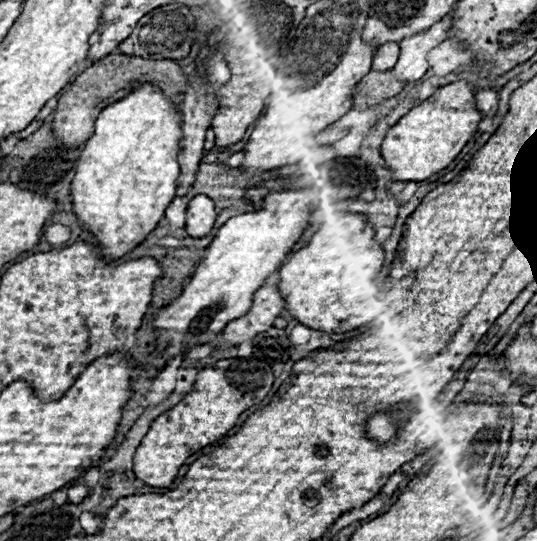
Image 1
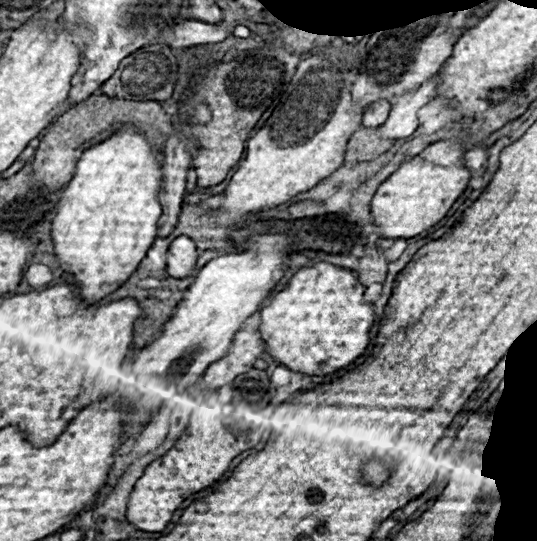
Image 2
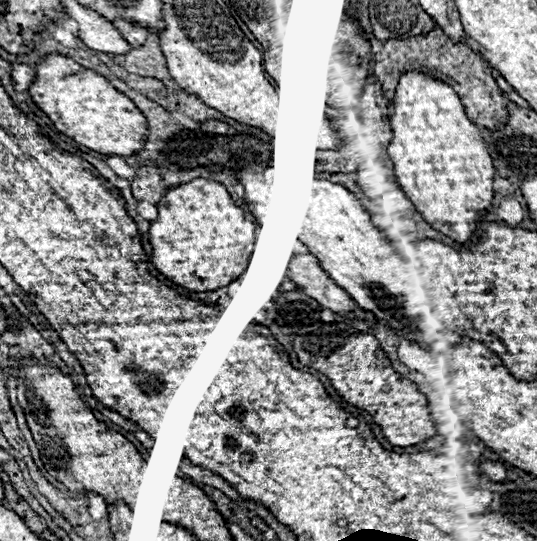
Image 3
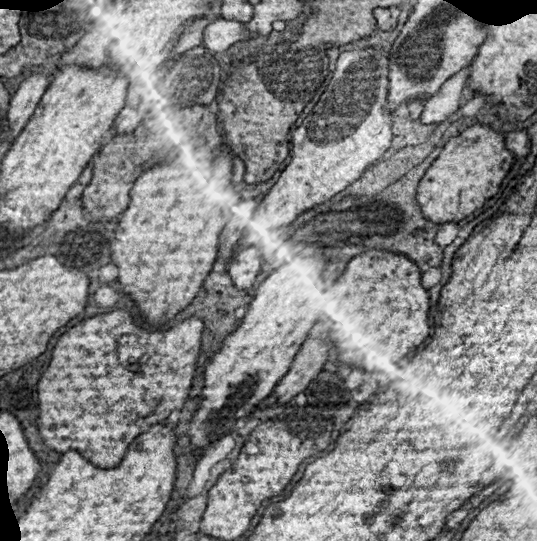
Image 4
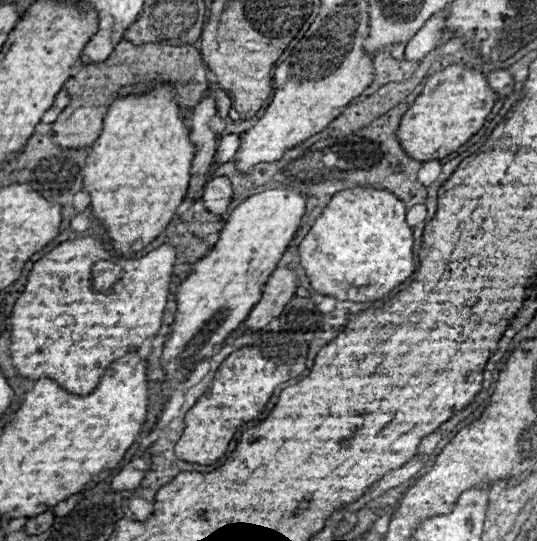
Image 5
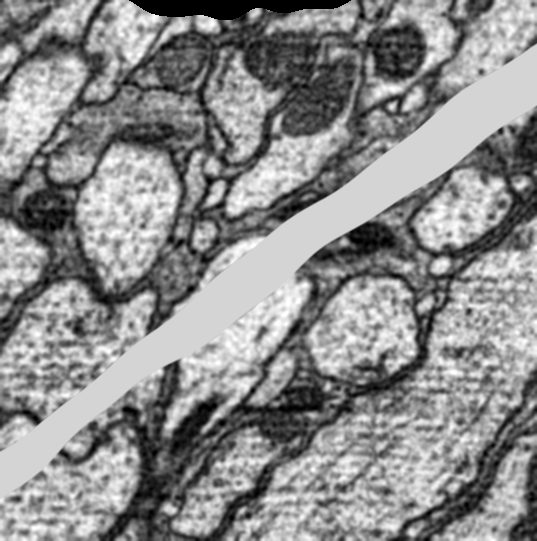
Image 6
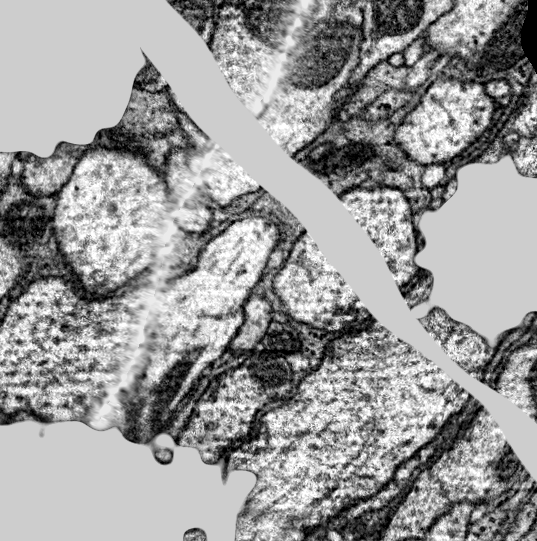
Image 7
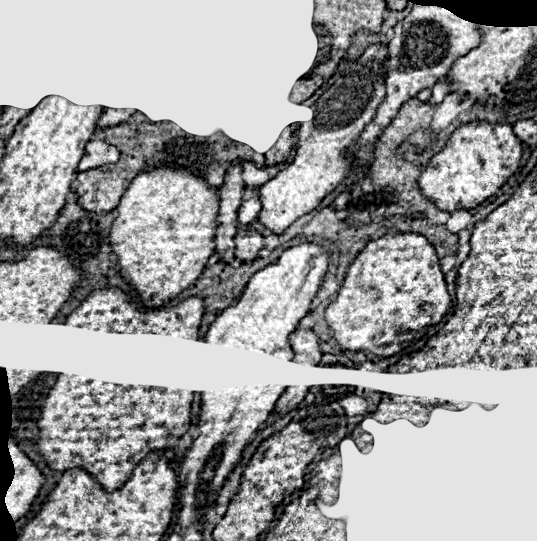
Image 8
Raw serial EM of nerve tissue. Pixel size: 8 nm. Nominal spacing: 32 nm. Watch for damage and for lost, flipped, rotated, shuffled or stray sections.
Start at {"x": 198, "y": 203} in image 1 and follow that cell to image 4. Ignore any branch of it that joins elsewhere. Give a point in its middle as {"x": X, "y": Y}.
{"x": 244, "y": 269}

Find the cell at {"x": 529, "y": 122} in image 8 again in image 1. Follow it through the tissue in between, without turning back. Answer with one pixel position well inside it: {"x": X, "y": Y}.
{"x": 489, "y": 97}

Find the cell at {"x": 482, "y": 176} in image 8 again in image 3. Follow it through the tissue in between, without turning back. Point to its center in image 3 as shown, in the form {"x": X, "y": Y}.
{"x": 85, "y": 108}

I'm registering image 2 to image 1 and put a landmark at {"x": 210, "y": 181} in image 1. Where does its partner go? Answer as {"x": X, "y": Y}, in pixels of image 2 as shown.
{"x": 192, "y": 222}

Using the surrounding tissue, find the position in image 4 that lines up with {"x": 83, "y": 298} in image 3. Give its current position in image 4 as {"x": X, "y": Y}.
{"x": 493, "y": 361}

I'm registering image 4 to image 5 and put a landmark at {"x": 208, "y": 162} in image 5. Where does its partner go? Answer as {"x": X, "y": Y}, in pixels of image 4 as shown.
{"x": 235, "y": 235}

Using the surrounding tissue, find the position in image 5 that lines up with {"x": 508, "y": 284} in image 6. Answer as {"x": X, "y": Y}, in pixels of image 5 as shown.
{"x": 497, "y": 189}

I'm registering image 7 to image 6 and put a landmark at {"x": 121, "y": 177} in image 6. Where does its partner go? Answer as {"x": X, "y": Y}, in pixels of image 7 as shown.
{"x": 102, "y": 178}

